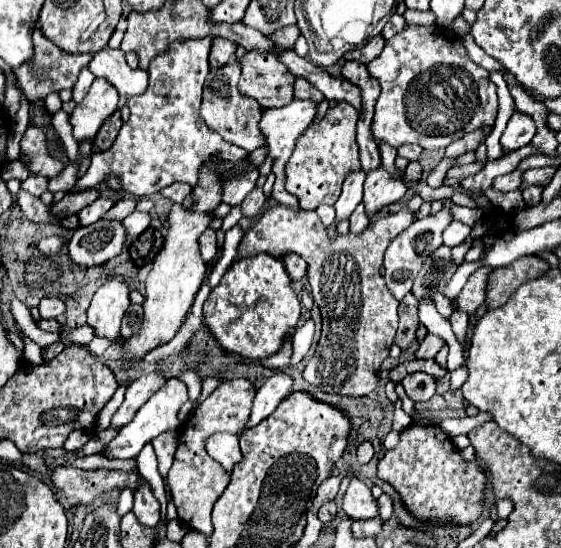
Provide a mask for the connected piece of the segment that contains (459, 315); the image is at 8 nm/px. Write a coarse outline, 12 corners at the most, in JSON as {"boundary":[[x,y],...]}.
{"boundary":[[455,309],[449,317],[457,339],[463,343],[469,315]]}

